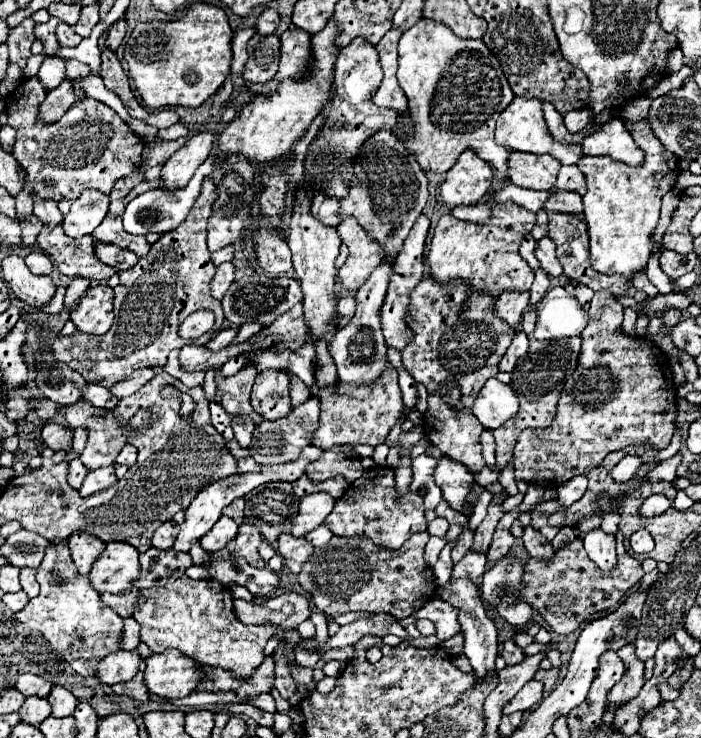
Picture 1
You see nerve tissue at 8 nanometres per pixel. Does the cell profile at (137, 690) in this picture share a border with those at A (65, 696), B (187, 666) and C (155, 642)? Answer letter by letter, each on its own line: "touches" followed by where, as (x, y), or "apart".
A: apart
B: touches (145, 684)
C: apart

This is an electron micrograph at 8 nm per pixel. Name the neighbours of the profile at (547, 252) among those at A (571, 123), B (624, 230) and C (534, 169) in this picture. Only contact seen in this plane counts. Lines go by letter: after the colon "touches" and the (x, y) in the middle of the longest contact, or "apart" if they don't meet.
A: apart
B: apart
C: apart

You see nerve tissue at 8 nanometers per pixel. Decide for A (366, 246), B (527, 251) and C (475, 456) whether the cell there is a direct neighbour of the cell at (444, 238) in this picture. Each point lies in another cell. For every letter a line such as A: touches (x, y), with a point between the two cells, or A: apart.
A: apart
B: touches (521, 255)
C: touches (465, 282)

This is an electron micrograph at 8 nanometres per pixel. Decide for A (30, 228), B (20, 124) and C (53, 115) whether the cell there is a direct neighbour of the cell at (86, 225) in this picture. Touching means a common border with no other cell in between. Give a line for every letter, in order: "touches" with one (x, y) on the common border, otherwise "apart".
A: apart
B: touches (91, 188)
C: apart

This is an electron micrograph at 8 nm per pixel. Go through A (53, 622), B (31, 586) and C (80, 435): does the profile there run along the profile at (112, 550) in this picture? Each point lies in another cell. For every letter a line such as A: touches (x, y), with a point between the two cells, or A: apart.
A: touches (92, 586)
B: apart
C: apart

